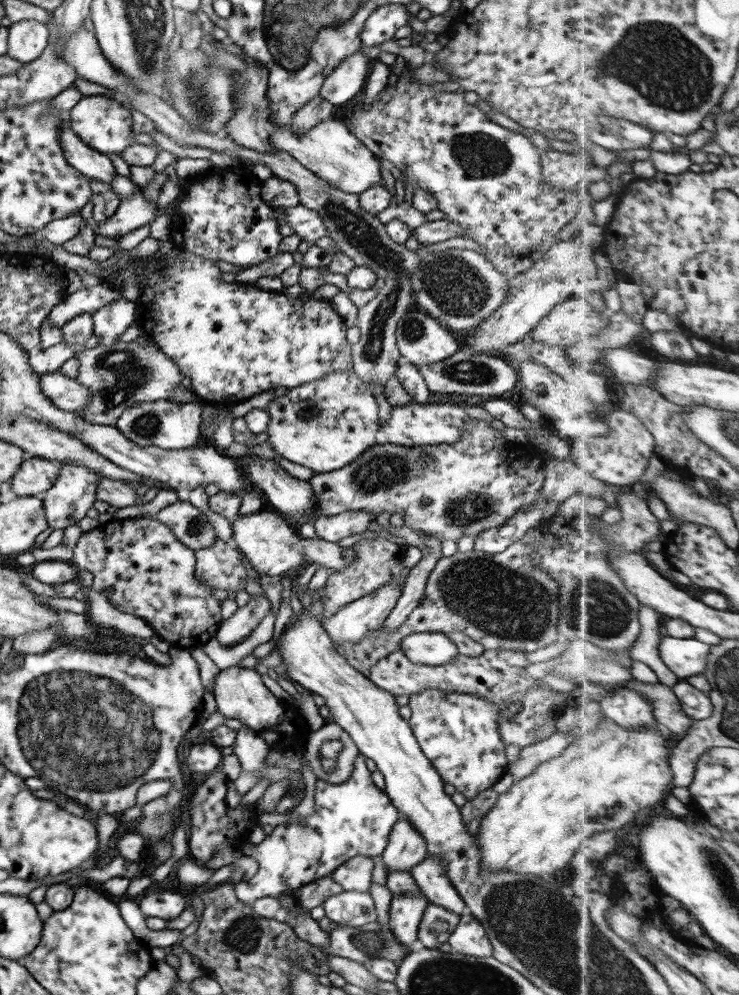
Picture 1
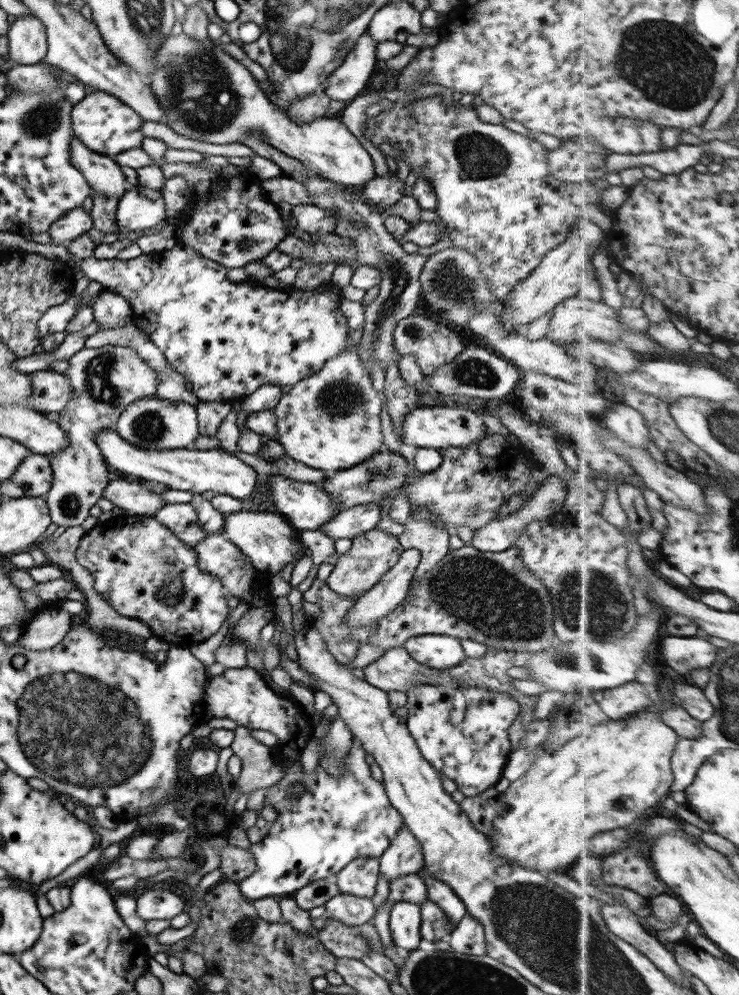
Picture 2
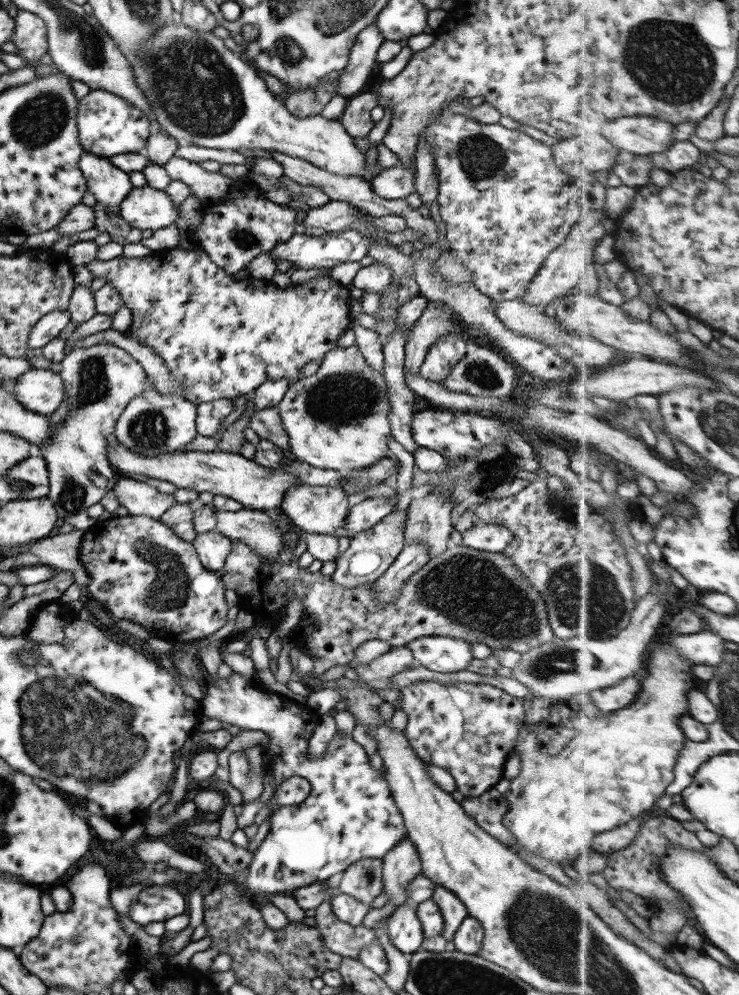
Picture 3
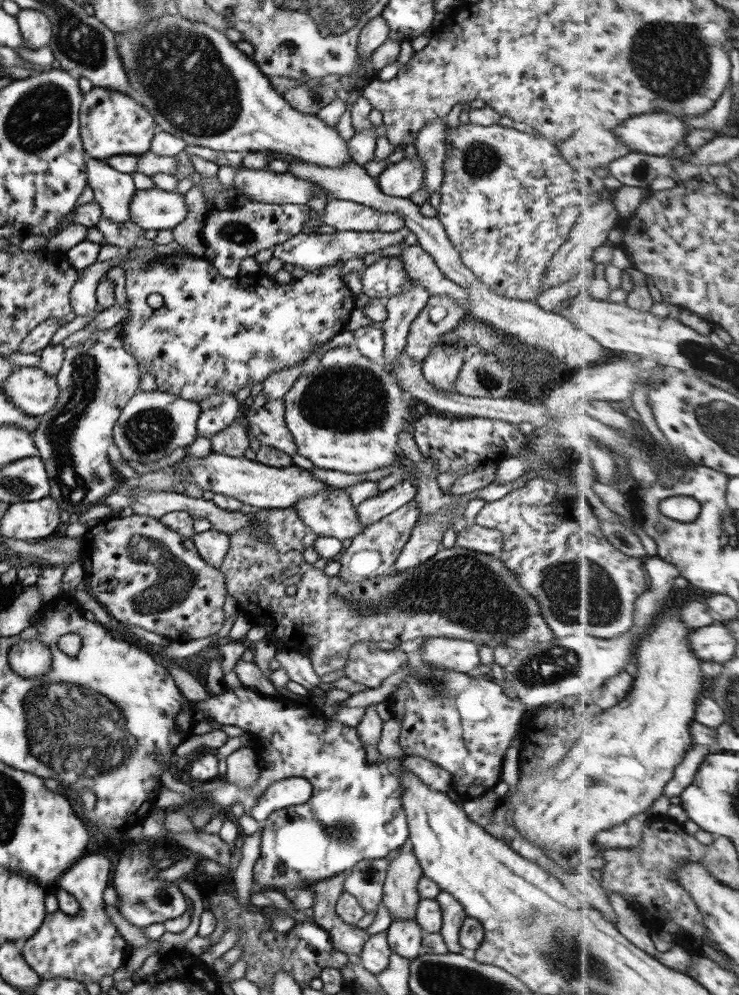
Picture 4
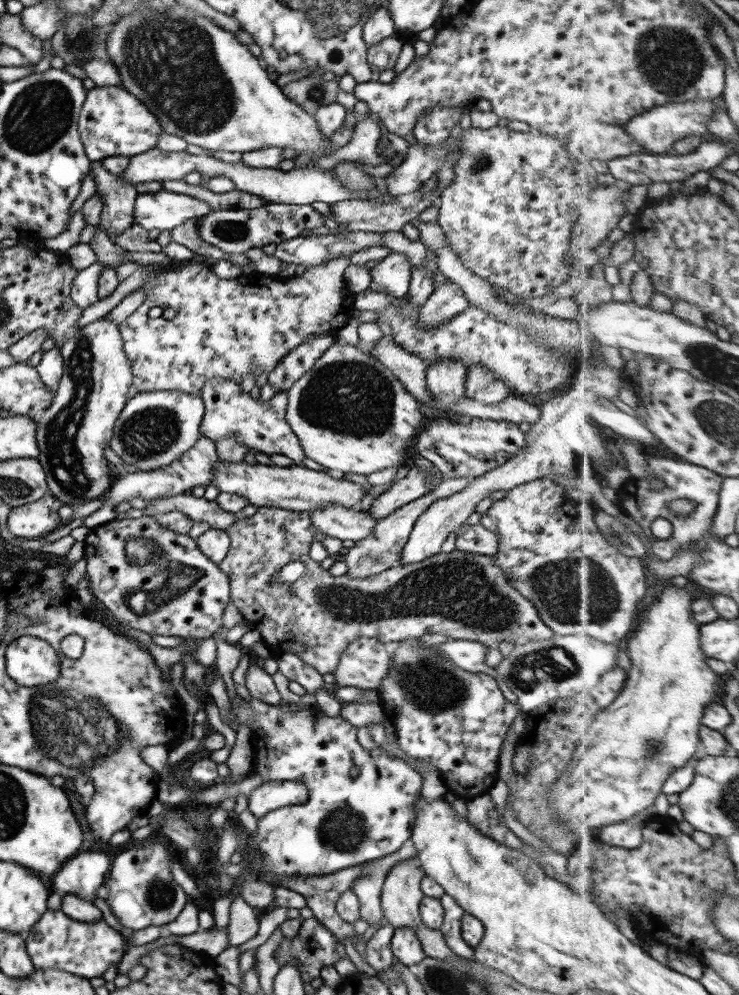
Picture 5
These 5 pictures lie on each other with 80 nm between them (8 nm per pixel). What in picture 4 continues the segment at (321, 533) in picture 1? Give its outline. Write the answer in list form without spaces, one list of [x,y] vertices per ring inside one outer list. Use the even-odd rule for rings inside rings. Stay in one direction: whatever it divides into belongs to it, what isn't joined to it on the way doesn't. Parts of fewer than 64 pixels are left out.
[[[406,479],[382,493],[365,499],[354,508],[358,522],[365,527],[377,522],[380,518],[393,512],[397,507],[413,500],[416,495],[416,488],[417,485],[409,483]]]

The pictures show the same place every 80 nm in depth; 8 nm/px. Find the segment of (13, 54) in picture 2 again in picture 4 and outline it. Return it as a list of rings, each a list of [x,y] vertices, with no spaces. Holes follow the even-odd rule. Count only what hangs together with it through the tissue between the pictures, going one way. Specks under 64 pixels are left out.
[[[19,9],[14,17],[25,48],[37,50],[48,44],[52,26],[46,14],[38,10]]]

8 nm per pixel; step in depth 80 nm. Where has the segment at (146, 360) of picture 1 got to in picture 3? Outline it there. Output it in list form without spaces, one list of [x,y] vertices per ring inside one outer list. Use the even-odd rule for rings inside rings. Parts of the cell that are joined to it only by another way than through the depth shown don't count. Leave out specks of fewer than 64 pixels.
[[[97,343],[85,348],[75,347],[61,359],[58,375],[64,386],[64,399],[47,415],[52,436],[46,444],[39,446],[48,473],[49,488],[46,497],[54,506],[57,518],[61,518],[61,522],[71,524],[75,529],[85,530],[92,523],[87,516],[87,508],[99,502],[103,495],[113,488],[118,477],[105,455],[107,438],[113,437],[115,421],[129,400],[149,389],[146,383],[148,376],[145,375],[141,364],[129,353],[109,343]]]

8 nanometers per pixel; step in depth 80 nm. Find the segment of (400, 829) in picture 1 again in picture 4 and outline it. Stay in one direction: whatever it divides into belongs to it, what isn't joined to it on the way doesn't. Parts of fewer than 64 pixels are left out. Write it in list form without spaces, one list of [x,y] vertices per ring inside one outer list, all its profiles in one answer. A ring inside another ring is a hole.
[[[399,849],[401,851],[388,858],[381,901],[389,911],[391,921],[414,920],[416,904],[420,901],[416,884],[422,877],[422,870],[412,851]]]

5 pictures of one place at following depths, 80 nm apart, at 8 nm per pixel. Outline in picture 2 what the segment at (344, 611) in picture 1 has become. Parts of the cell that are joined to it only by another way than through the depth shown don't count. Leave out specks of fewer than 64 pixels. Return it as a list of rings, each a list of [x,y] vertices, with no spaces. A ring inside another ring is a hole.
[[[403,549],[397,562],[379,582],[356,598],[344,616],[344,624],[358,628],[391,612],[404,599],[419,559],[419,550]]]

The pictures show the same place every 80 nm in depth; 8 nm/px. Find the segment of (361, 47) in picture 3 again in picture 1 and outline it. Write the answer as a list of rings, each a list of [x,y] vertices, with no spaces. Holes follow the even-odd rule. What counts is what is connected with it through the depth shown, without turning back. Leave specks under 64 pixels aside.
[[[360,50],[354,52],[325,77],[318,95],[334,106],[351,100],[366,82],[370,61]]]

